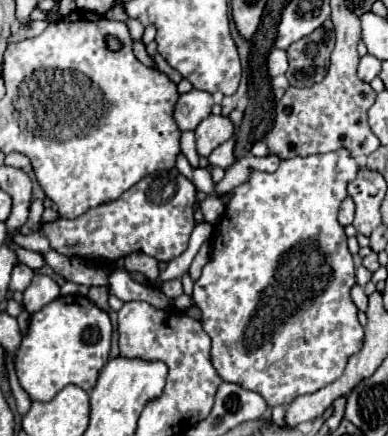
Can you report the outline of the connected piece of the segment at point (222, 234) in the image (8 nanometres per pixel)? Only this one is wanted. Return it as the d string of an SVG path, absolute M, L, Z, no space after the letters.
M346 149L324 153L324 155L284 159L274 173L252 171L250 179L232 191L232 199L230 199L230 203L226 207L226 213L224 213L224 217L222 217L222 221L218 223L218 229L216 229L216 239L214 239L214 245L212 245L212 257L206 263L206 267L202 269L202 277L194 283L192 297L194 297L196 305L202 311L204 331L212 337L210 359L212 359L218 375L224 381L238 383L238 385L242 385L250 391L260 393L268 401L270 407L288 405L296 397L306 395L306 393L314 393L318 389L322 389L324 385L332 383L334 379L338 379L342 375L346 363L348 363L348 357L352 353L356 353L362 345L364 329L358 321L358 307L354 305L354 301L350 297L350 289L356 285L356 267L354 267L354 259L352 259L352 255L348 251L348 245L346 245L344 227L336 219L340 203L348 195L346 185L356 177L356 173L358 173L356 159Z

